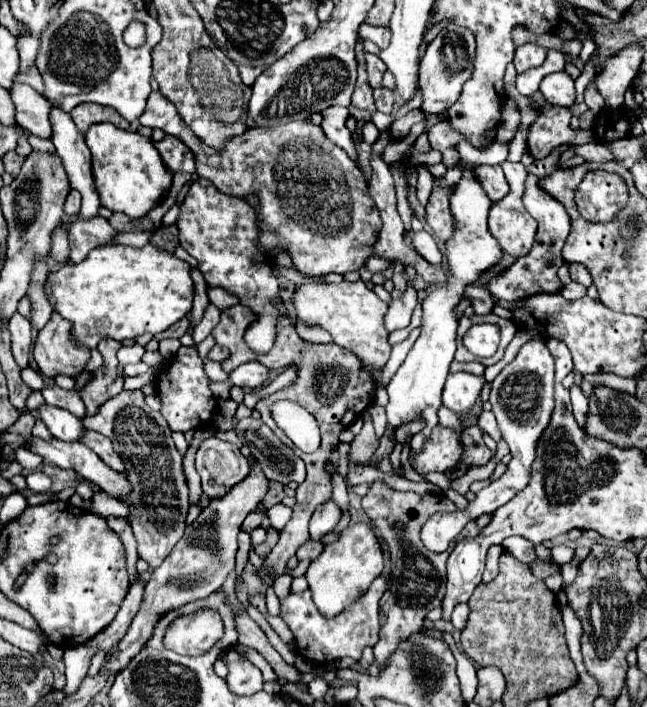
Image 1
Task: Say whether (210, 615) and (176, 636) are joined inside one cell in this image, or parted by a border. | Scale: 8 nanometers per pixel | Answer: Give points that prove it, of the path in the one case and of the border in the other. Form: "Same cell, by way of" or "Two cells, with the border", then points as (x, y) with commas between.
Same cell, by way of (193, 632)

